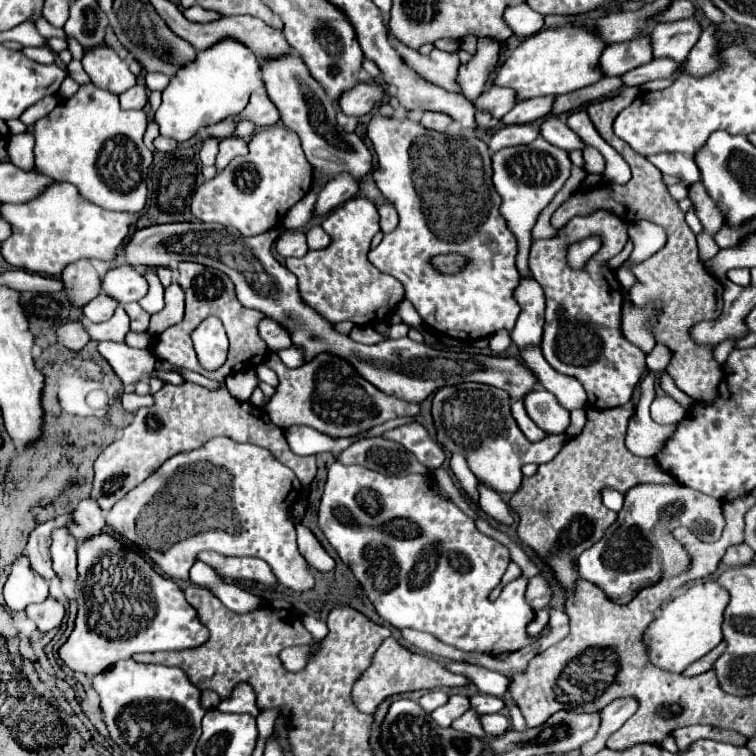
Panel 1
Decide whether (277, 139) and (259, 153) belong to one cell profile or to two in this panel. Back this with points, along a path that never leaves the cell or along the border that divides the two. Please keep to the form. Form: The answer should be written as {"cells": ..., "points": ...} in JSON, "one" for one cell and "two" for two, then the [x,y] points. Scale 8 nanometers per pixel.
{"cells":"one","points":[[264,136]]}

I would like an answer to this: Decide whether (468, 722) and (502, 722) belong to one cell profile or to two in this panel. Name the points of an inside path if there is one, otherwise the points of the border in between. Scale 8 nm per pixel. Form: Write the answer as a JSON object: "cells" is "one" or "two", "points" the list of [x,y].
{"cells":"two","points":[[479,714],[480,725],[489,736]]}

